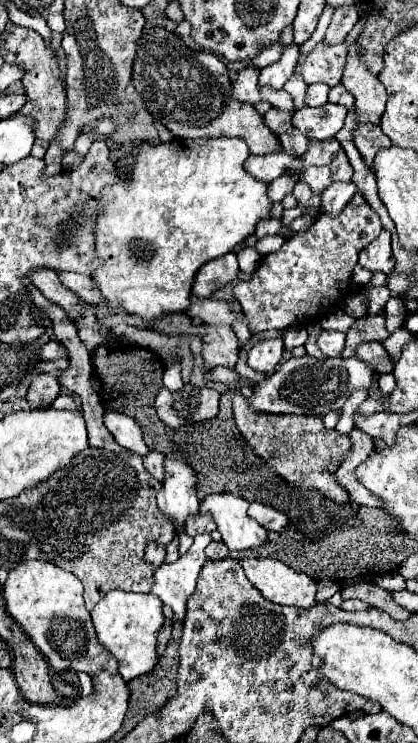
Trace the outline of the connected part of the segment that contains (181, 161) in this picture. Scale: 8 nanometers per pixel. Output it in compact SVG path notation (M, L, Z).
M174 138L172 142L166 144L150 144L150 142L142 142L140 146L134 148L132 152L134 156L134 168L128 180L118 178L118 182L114 182L112 186L106 186L98 198L98 212L96 212L96 256L102 260L102 264L92 272L92 280L98 284L100 294L104 298L104 308L110 314L130 314L130 316L138 316L144 320L144 324L152 324L164 316L176 314L176 312L184 312L190 306L190 296L192 296L192 284L194 284L194 276L200 270L200 266L204 266L206 262L220 258L232 250L236 250L236 246L240 246L248 236L254 234L258 220L262 218L270 218L270 208L272 202L268 200L268 184L252 178L248 172L244 172L244 162L248 158L248 146L244 140L240 138L194 138L194 140L184 140L184 138Z

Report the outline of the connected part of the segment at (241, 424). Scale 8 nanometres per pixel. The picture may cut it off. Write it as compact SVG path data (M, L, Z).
M194 356L194 370L192 370L192 378L190 382L194 386L208 386L208 388L216 388L220 394L230 396L232 400L232 414L234 414L234 422L240 430L240 434L244 436L244 440L254 448L254 452L280 476L284 478L288 484L292 486L300 486L300 488L308 488L308 490L318 490L322 492L328 500L346 506L350 504L350 494L346 492L344 486L340 486L334 478L334 474L330 474L330 466L332 462L342 464L348 454L350 454L350 436L346 434L338 434L336 430L328 430L322 424L322 418L312 418L312 416L280 416L280 414L264 414L264 412L256 412L254 408L248 406L248 400L242 396L240 388L230 388L228 384L222 382L214 382L208 378L210 370L204 368L204 358L202 356Z

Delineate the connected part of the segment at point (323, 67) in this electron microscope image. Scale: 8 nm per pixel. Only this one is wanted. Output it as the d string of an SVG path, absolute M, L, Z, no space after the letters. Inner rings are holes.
M318 44L306 60L298 60L298 72L304 76L306 84L316 84L324 82L330 88L340 84L344 64L346 64L346 54L348 54L348 44L336 44L336 46L324 46Z

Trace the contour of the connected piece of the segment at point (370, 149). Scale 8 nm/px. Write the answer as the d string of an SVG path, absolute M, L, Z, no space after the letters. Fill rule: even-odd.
M356 126L356 132L354 132L354 144L358 148L358 152L362 154L366 166L370 170L374 170L374 158L376 158L376 152L382 150L382 148L390 148L392 142L388 136L382 134L380 126Z

